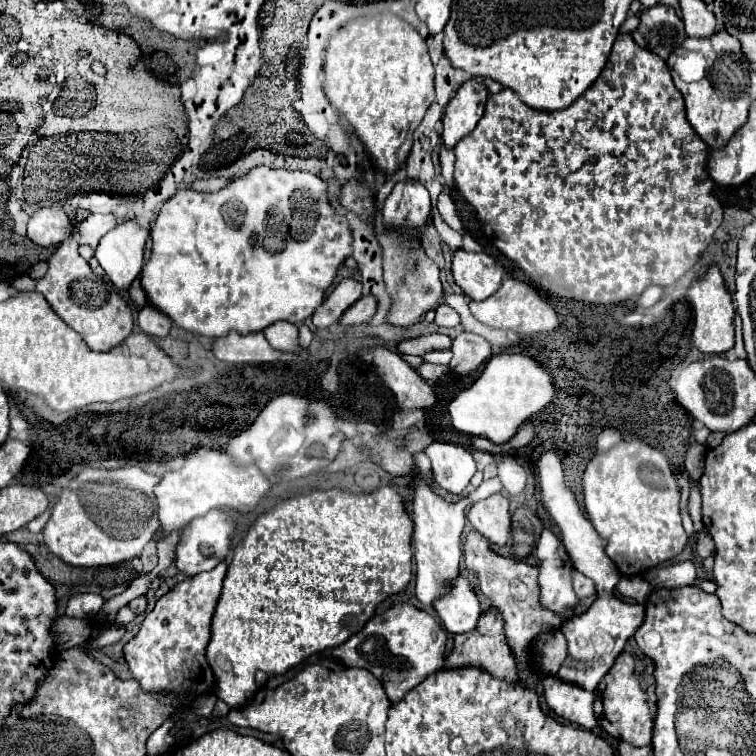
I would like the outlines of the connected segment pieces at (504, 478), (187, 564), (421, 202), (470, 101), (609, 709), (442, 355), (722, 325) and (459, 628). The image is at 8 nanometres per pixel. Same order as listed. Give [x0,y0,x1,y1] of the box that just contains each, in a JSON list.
[[497,456,527,494],[175,510,235,576],[381,180,431,230],[443,80,489,148],[595,652,653,746],[423,350,451,366],[689,266,735,354],[433,572,481,634]]

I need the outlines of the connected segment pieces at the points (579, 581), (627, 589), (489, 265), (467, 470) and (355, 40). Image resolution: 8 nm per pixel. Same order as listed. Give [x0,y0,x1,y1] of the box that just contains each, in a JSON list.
[[573,570,595,600],[617,578,653,604],[451,250,503,300],[425,442,477,496],[323,12,435,174]]

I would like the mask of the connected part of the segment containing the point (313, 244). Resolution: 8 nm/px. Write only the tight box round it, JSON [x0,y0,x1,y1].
[141,166,353,338]

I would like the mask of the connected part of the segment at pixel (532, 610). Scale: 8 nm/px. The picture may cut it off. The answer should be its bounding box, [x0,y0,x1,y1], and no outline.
[465,532,565,688]

